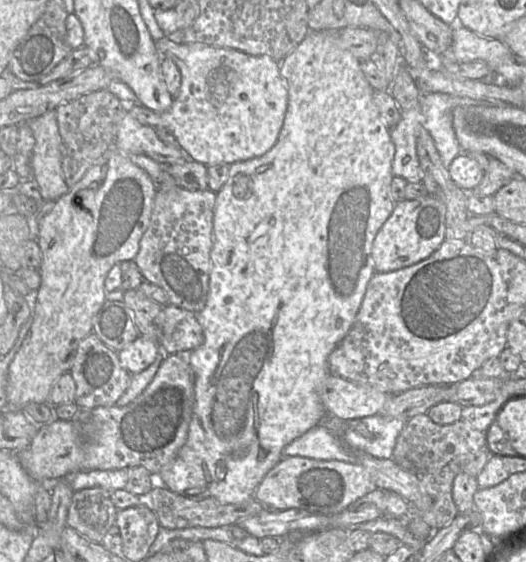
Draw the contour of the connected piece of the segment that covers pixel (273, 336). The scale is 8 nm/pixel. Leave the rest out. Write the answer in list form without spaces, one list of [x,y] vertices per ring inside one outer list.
[[[338,30],[309,31],[303,41],[280,62],[280,73],[288,89],[288,106],[277,142],[262,156],[231,164],[228,180],[216,193],[209,293],[204,309],[196,314],[203,329],[204,342],[187,354],[195,375],[195,405],[188,436],[175,458],[158,474],[151,474],[153,488],[167,487],[193,500],[213,498],[222,505],[240,504],[254,499],[255,490],[265,475],[283,458],[284,448],[311,428],[320,425],[327,415],[320,390],[330,374],[329,356],[354,323],[367,285],[376,272],[372,258],[374,238],[396,203],[390,191],[395,153],[390,129],[374,102],[374,89],[364,76],[361,60],[346,48],[346,44],[339,38]]]

